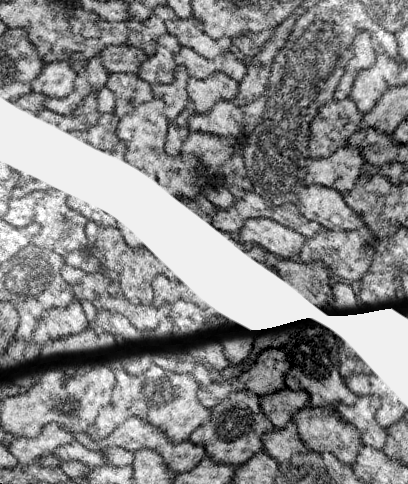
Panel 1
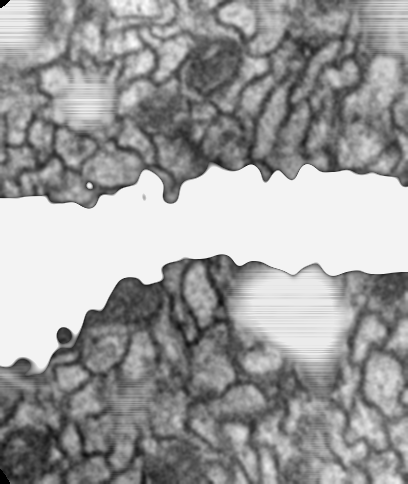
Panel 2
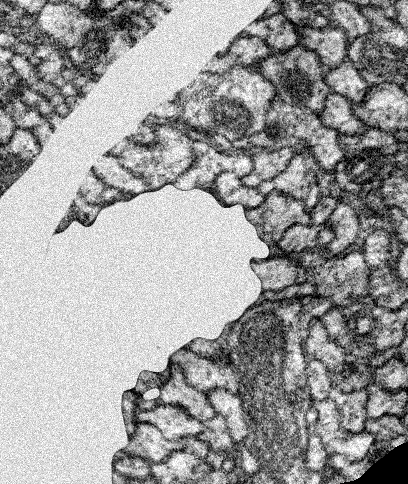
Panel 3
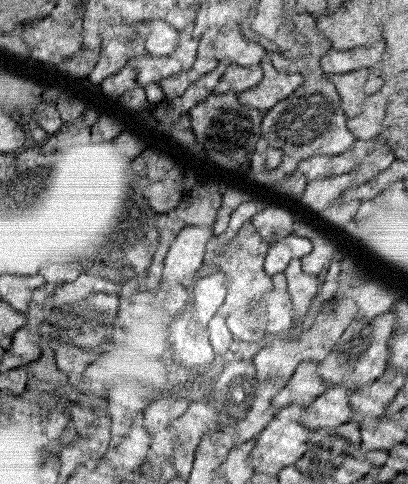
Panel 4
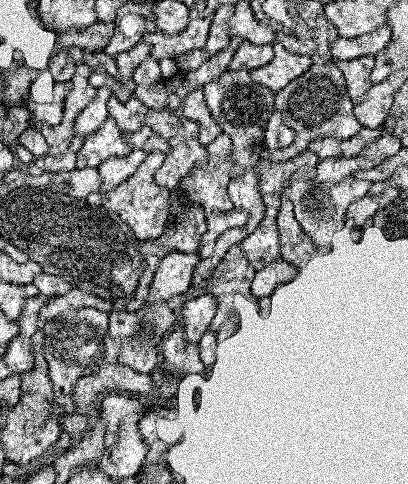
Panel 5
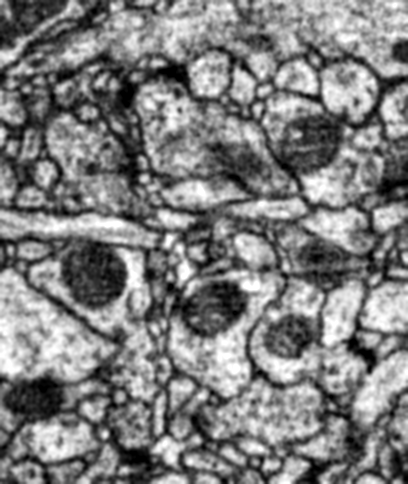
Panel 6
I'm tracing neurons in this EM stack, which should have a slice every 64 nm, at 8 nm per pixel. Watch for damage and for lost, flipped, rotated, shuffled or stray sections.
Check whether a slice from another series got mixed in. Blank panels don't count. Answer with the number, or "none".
6

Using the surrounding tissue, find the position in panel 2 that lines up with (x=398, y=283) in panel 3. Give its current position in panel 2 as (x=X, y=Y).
(x=212, y=424)

